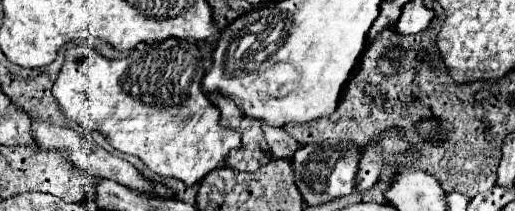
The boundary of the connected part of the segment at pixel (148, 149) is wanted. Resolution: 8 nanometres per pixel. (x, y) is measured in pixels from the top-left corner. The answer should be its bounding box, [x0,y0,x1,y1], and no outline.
[52,38,240,186]

